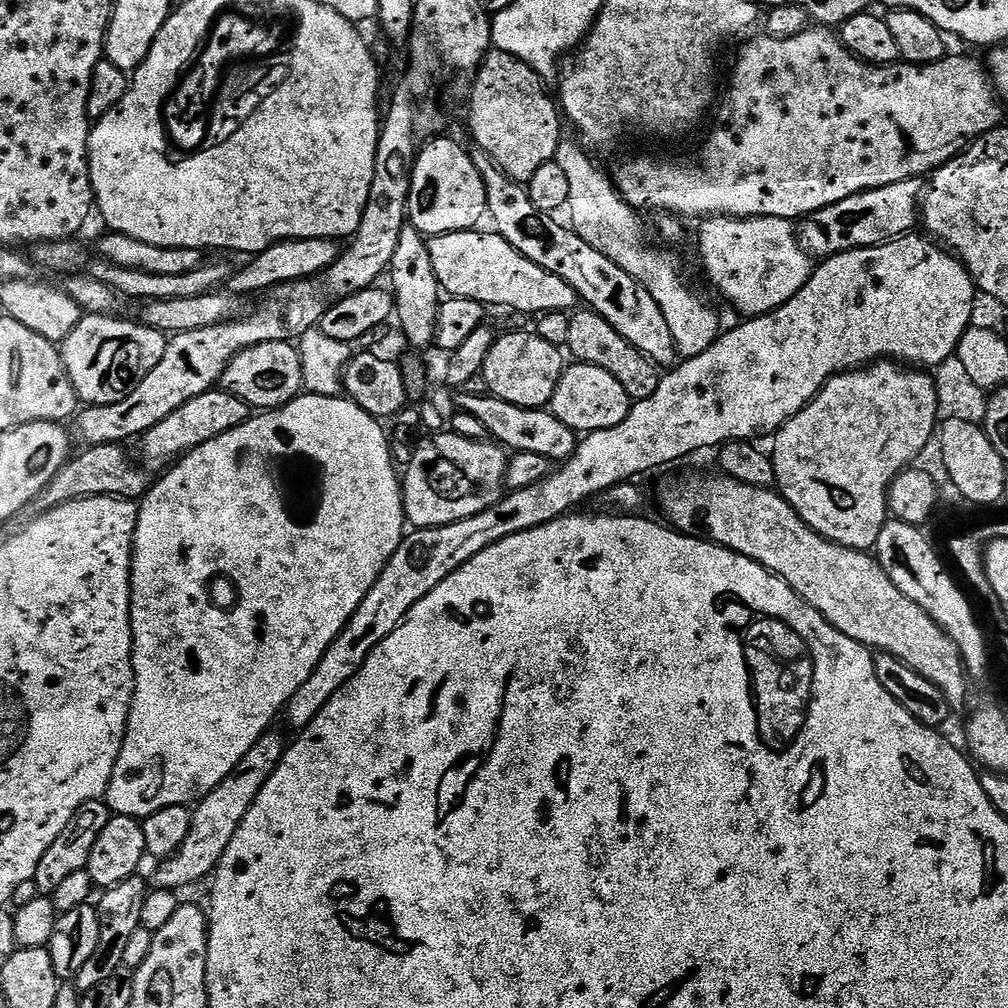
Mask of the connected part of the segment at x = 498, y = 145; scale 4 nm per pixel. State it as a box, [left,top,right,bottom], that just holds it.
[468,51,562,182]

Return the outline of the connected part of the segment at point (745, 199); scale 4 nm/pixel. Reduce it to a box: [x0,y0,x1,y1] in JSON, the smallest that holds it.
[614,26,1001,221]

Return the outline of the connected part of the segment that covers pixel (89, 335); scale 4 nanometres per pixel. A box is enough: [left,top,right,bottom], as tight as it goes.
[60,315,169,405]

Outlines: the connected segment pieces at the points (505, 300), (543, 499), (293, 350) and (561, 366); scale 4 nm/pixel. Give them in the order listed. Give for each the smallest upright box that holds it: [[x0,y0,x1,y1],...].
[[428,230,577,314],[286,234,978,730],[219,340,303,410],[482,331,566,408]]

